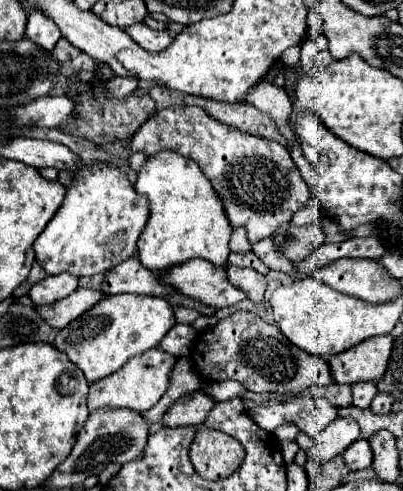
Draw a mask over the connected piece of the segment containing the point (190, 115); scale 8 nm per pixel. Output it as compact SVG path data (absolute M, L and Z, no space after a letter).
M168 106L160 112L156 112L152 118L148 118L136 130L130 146L132 146L130 152L142 150L146 156L154 156L160 150L174 150L174 152L194 160L200 166L200 170L204 172L204 176L212 182L214 190L220 194L230 224L244 226L248 232L248 240L252 244L266 236L272 236L282 224L290 222L292 212L302 208L302 188L304 188L306 180L300 176L300 170L292 162L290 152L284 146L280 146L278 142L272 142L272 140L244 134L226 124L220 124L218 120L214 120L212 116L208 116L204 110L200 110L196 106Z

